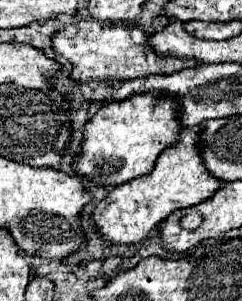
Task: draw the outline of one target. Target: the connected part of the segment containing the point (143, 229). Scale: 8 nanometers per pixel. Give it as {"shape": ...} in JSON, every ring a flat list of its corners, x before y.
{"shape":[[199,126,193,128,181,128,181,136,177,144,165,148,151,174,139,176,127,184,121,184,121,188,111,190,93,210,91,220,95,224,95,230,107,244,137,244,161,222,165,216,169,216,177,208,187,208,191,204,199,204,213,196,213,192,221,186,217,178,213,178,197,152,197,132]]}

